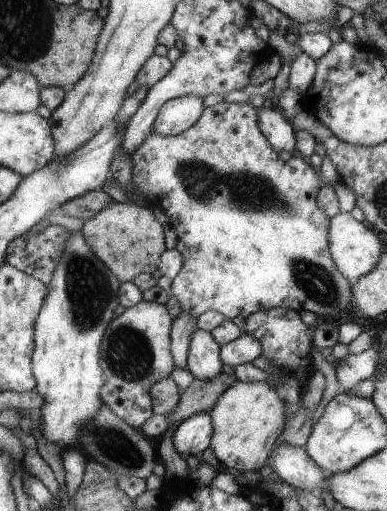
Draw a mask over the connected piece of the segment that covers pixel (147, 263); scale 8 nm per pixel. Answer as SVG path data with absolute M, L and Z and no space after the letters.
M112 201L96 216L84 222L82 233L98 258L122 280L132 281L140 273L150 273L159 268L162 253L166 250L165 225L148 207L136 203Z

